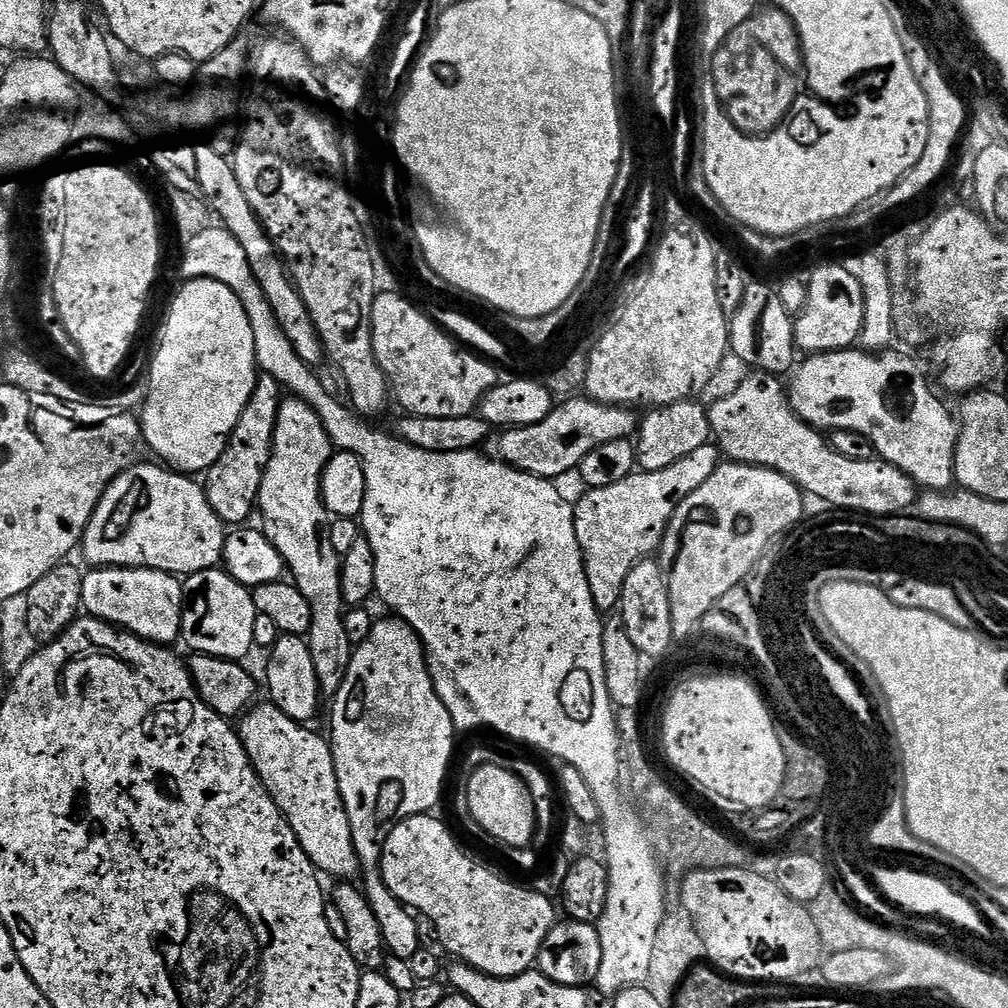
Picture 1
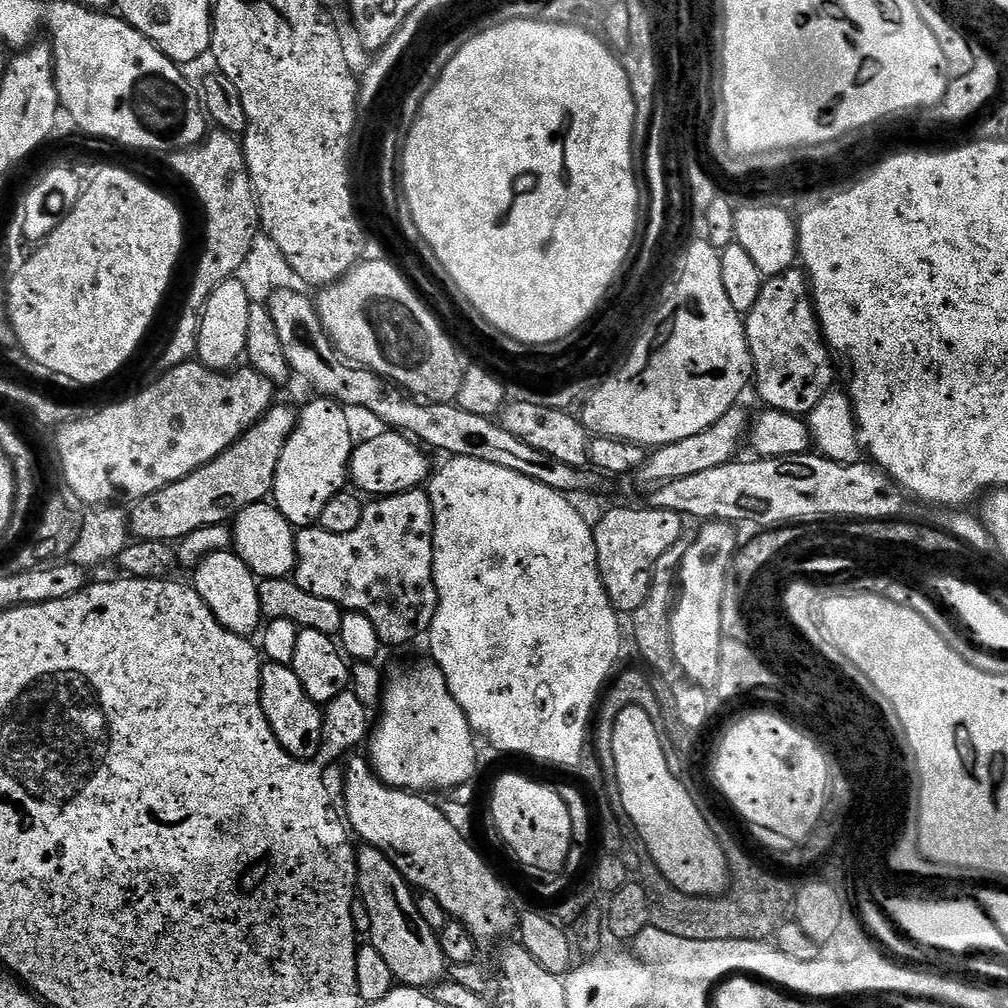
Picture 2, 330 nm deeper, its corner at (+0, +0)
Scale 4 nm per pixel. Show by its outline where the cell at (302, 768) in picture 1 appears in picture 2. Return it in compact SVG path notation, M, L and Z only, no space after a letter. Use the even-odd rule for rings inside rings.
M364 846L357 851L356 890L359 903L364 904L370 914L370 930L367 935L372 939L371 947L376 948L378 954L382 954L382 959L386 961L386 966L390 966L393 977L401 985L421 990L431 989L445 979L446 961L442 954L440 937L433 928L426 926L426 918L418 914L413 889L405 882L403 874L394 866L394 862L390 862L390 858L382 854L382 850Z

